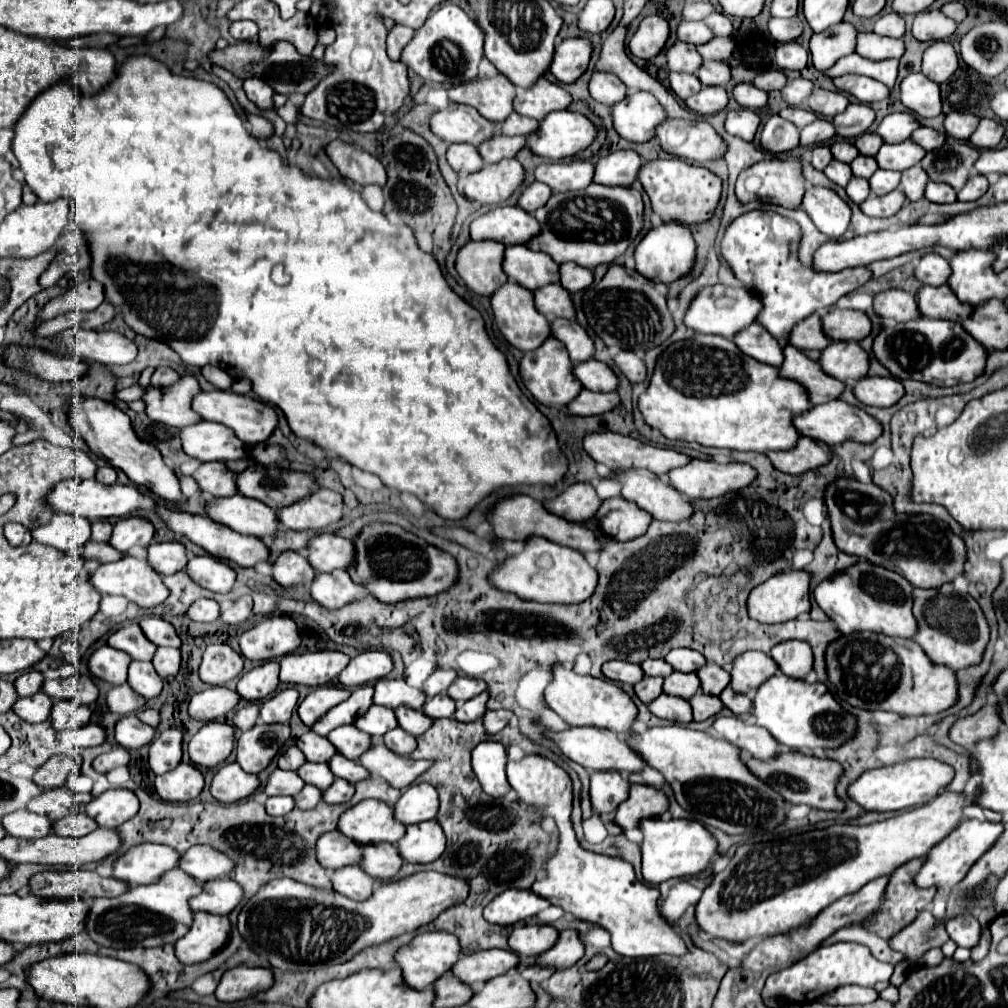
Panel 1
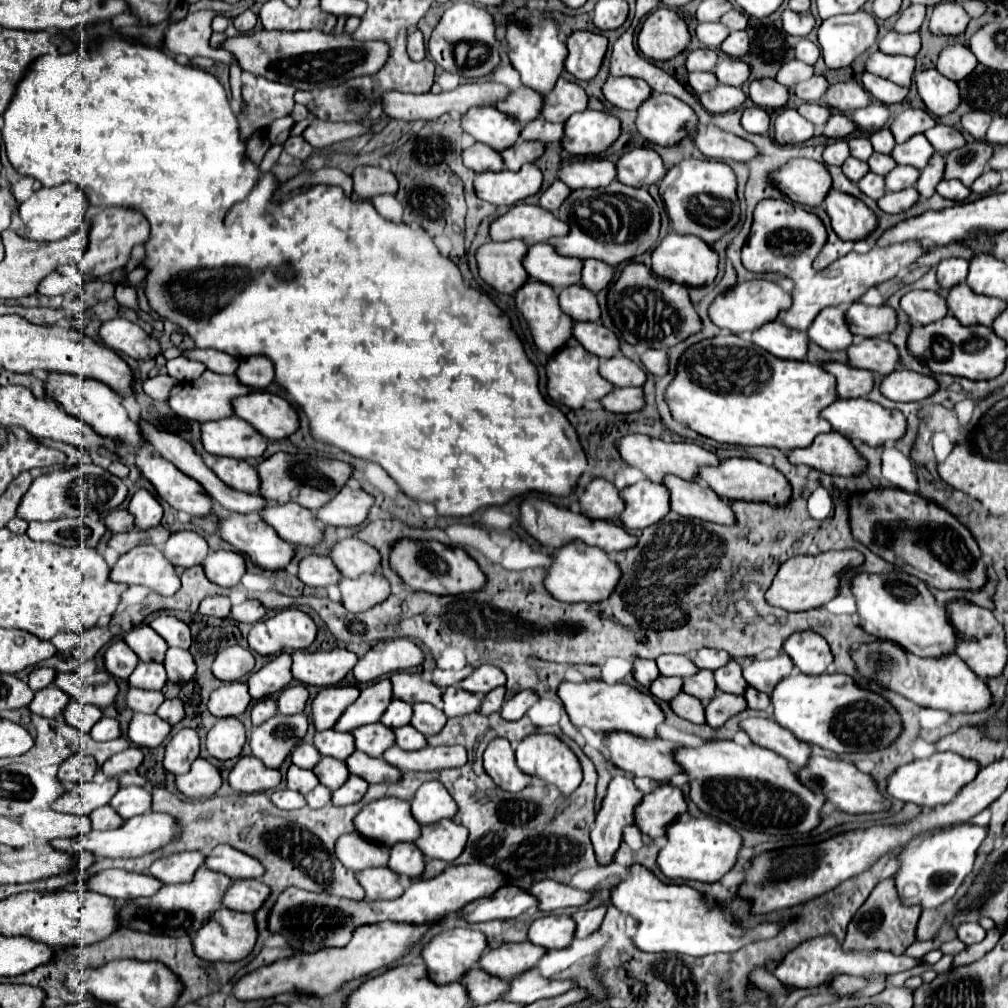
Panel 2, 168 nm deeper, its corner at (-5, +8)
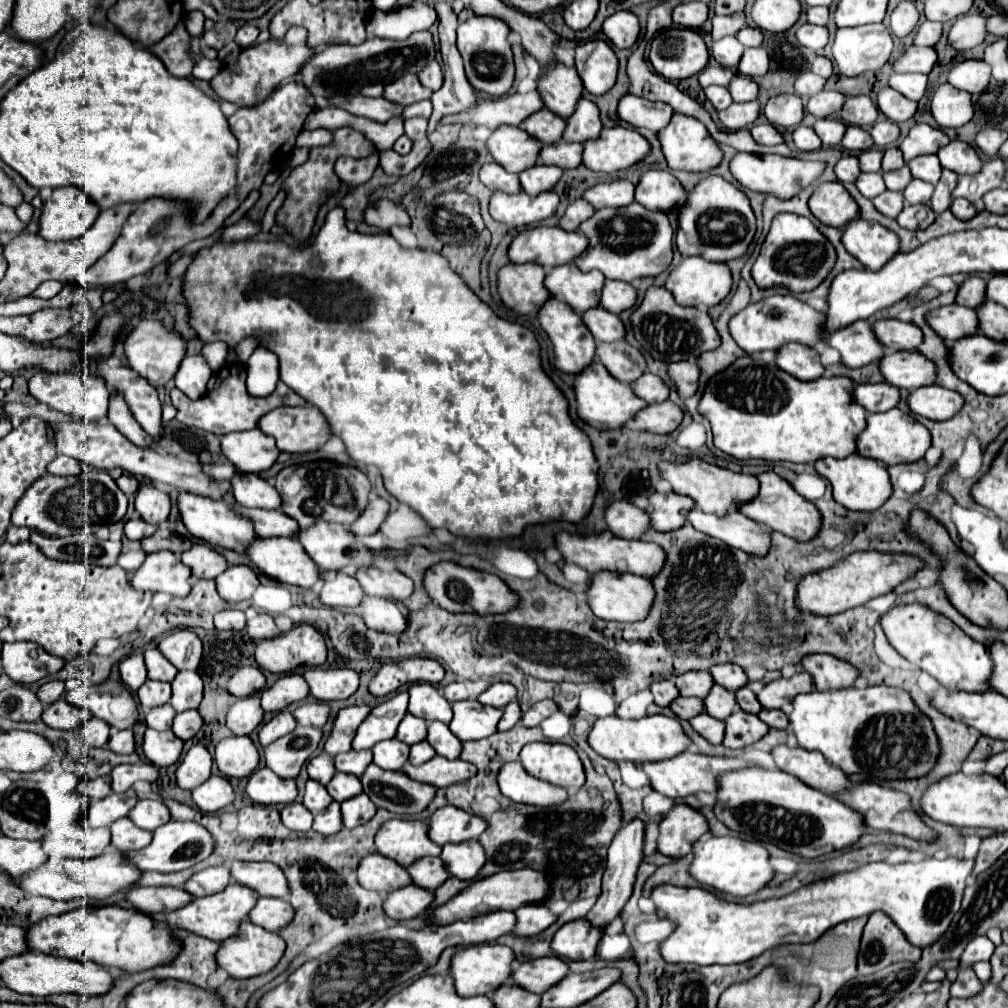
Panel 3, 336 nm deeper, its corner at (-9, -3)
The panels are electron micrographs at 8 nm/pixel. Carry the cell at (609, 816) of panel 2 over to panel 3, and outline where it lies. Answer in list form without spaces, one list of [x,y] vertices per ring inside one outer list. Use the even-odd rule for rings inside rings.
[[[638,819],[626,823],[616,833],[616,837],[614,837],[614,841],[608,849],[608,867],[606,867],[606,873],[604,873],[604,879],[602,879],[602,893],[600,893],[596,905],[586,915],[590,923],[594,923],[598,927],[606,927],[622,911],[624,903],[632,895],[632,887],[634,887],[634,881],[636,881],[636,871],[638,871],[638,865],[642,863],[642,845],[644,845],[644,823],[638,821]]]

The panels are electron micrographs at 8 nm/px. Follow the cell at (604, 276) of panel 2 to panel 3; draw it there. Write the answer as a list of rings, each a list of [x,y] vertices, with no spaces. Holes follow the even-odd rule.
[[[608,279],[602,289],[600,307],[604,307],[610,313],[622,313],[626,309],[634,309],[636,297],[638,297],[638,293],[630,283]]]

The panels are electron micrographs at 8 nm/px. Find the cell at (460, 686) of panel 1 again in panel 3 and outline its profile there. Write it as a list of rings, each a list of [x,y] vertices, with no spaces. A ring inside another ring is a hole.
[[[494,683],[492,687],[488,687],[480,697],[478,701],[482,705],[490,705],[490,707],[496,707],[496,709],[502,709],[506,707],[508,701],[514,701],[516,699],[516,687],[510,685],[510,683]]]

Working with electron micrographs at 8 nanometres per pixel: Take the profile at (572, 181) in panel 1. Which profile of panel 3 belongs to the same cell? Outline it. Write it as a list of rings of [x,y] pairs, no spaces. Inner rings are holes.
[[[618,179],[618,181],[610,181],[610,183],[598,183],[584,193],[584,199],[594,209],[626,207],[628,203],[634,203],[634,185],[626,179]]]

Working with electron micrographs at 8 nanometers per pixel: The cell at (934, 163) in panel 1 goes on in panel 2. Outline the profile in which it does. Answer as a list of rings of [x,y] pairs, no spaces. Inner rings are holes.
[[[970,140],[964,144],[964,148],[956,148],[944,154],[944,178],[958,178],[964,186],[970,186],[984,172],[990,156],[992,144],[988,144],[986,140]]]

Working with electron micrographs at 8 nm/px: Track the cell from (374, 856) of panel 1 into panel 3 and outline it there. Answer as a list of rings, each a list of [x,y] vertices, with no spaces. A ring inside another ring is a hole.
[[[422,857],[408,867],[408,873],[414,879],[414,885],[424,889],[438,889],[450,875],[444,873],[444,861],[440,857]]]

